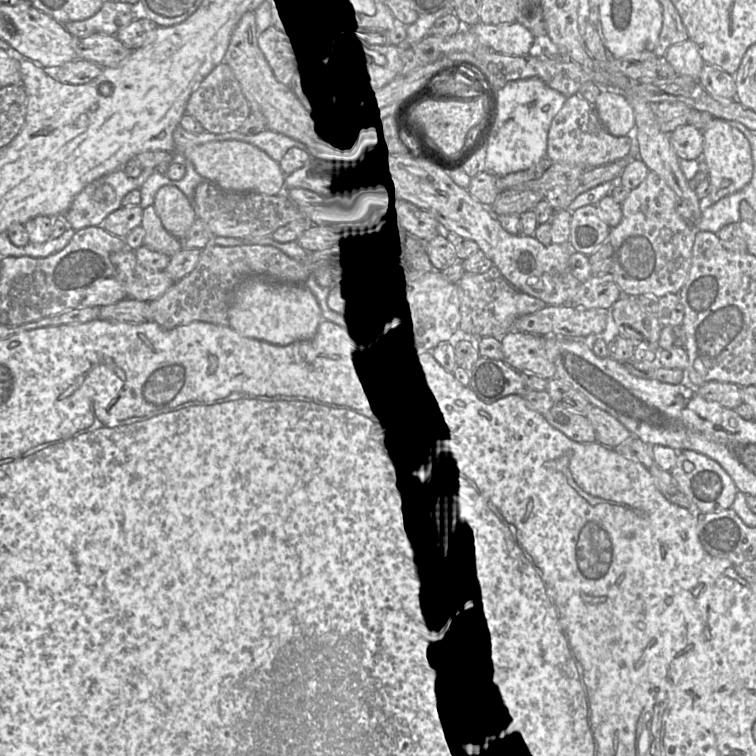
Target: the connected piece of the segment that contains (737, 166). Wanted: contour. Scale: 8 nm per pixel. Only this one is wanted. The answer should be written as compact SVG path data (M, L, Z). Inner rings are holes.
M714 118L703 131L702 160L708 168L710 194L700 200L701 210L712 206L725 196L742 190L752 179L753 160L751 145L745 135L729 122Z

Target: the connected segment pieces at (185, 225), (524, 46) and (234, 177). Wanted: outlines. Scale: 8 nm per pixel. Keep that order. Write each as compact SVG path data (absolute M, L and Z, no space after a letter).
M175 186L161 187L153 207L164 228L178 239L184 237L197 220L192 201Z
M517 21L497 25L478 22L471 26L483 47L506 55L522 56L529 53L534 35Z
M238 140L208 142L185 152L185 157L200 176L225 191L278 195L285 190L286 175L279 163L258 147L246 142Z

